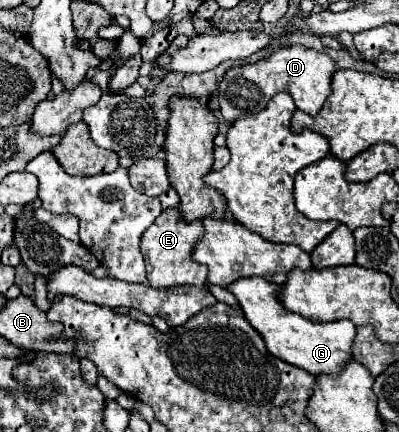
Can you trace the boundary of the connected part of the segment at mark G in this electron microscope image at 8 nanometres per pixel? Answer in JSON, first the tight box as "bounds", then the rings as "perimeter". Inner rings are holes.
{"bounds":[227,277,357,377],"perimeter":[[[259,277],[237,279],[227,289],[237,297],[247,321],[261,333],[267,351],[273,357],[291,363],[295,367],[301,367],[315,377],[317,375],[337,377],[347,367],[347,363],[353,361],[353,339],[357,335],[357,327],[347,319],[333,323],[315,323],[303,319],[301,315],[287,311],[283,303],[279,303],[279,285]]]}

